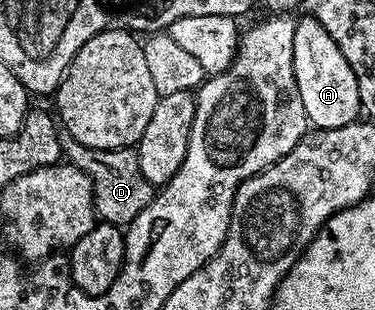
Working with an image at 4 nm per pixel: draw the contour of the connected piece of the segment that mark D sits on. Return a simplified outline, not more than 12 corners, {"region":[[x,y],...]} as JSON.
{"region":[[63,135],[94,187],[99,221],[129,226],[154,201],[133,147],[100,152]]}

